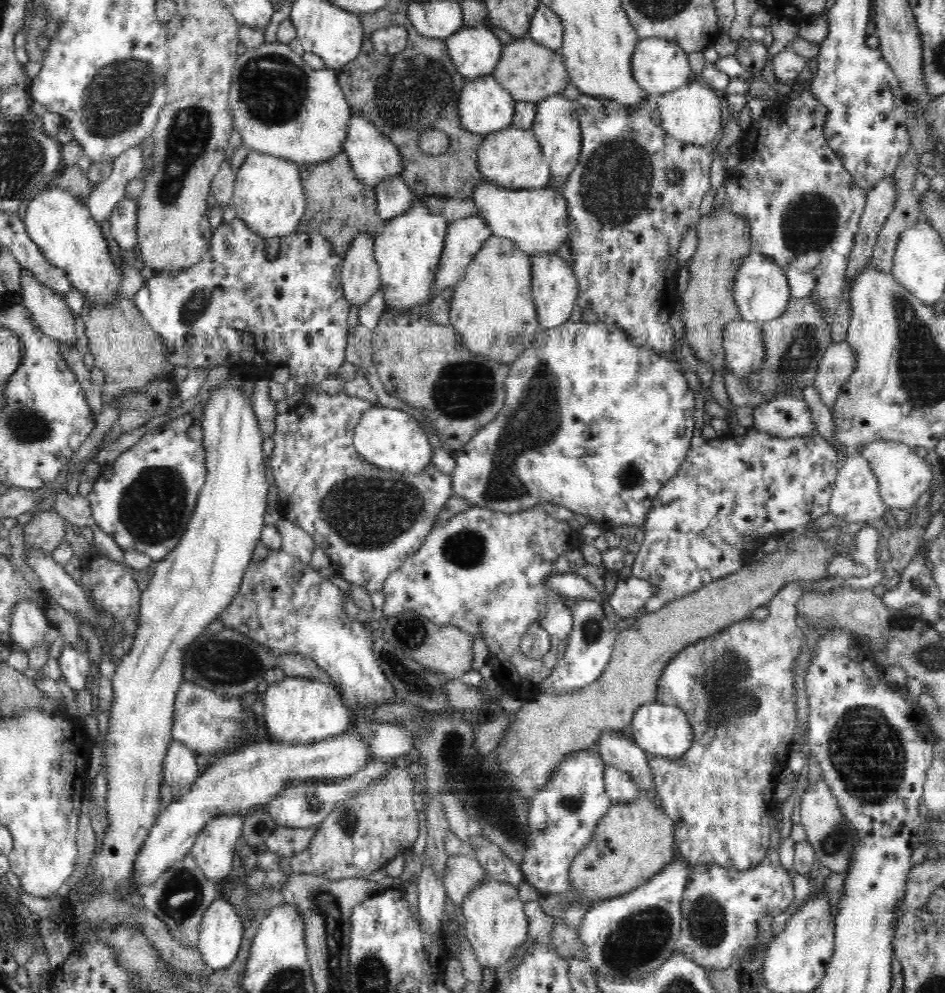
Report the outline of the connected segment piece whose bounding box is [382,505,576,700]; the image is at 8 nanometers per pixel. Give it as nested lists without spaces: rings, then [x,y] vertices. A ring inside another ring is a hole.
[[[540,505],[515,513],[494,512],[487,508],[470,506],[464,510],[464,512],[459,512],[453,517],[448,518],[438,527],[434,526],[431,532],[428,533],[428,536],[426,536],[426,540],[424,540],[423,544],[418,548],[418,551],[410,556],[398,570],[392,572],[392,575],[384,584],[382,591],[385,594],[385,604],[383,607],[384,619],[390,618],[390,616],[396,616],[396,614],[400,614],[404,611],[415,611],[421,616],[428,618],[437,626],[458,627],[460,630],[472,635],[473,638],[478,634],[483,635],[491,656],[491,660],[488,663],[490,663],[493,669],[493,678],[498,682],[503,694],[514,696],[516,699],[522,698],[525,700],[531,698],[540,693],[540,684],[551,675],[554,666],[556,666],[556,662],[558,662],[558,646],[562,644],[564,638],[570,636],[572,627],[574,626],[572,613],[570,613],[570,609],[568,609],[568,597],[563,596],[559,592],[552,592],[546,587],[546,580],[548,580],[552,574],[558,574],[554,571],[554,567],[552,567],[554,560],[573,551],[573,548],[576,548],[576,546],[572,544],[572,530],[572,527],[568,525],[567,521],[561,521],[550,516]],[[533,624],[541,625],[541,628],[546,633],[546,638],[548,638],[550,642],[549,651],[541,658],[538,658],[538,660],[532,660],[524,656],[524,653],[520,650],[520,641],[522,640],[523,634],[527,631],[528,626],[532,626]]]

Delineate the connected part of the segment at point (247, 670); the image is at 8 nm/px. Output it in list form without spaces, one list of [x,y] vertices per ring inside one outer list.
[[[225,628],[216,634],[206,632],[208,634],[198,636],[198,640],[194,640],[190,644],[190,648],[184,652],[184,668],[194,668],[194,684],[200,684],[202,688],[208,688],[218,695],[240,696],[242,698],[242,694],[254,690],[256,686],[264,687],[266,672],[270,668],[279,666],[287,676],[313,679],[322,684],[332,685],[340,695],[342,694],[339,686],[334,684],[326,675],[326,671],[307,656],[302,654],[276,656],[263,644],[258,644],[231,628]]]

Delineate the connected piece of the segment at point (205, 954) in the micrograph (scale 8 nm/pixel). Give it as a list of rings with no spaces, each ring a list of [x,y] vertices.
[[[226,897],[214,900],[206,909],[196,947],[210,971],[228,967],[236,960],[243,939],[242,927],[242,917]]]

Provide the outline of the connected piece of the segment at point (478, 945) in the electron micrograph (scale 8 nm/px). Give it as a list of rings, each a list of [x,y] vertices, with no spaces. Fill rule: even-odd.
[[[493,880],[484,881],[483,883],[478,883],[469,892],[469,895],[466,895],[466,899],[461,902],[461,905],[461,912],[466,918],[466,939],[474,949],[478,962],[483,968],[498,971],[500,966],[517,951],[517,948],[526,942],[528,936],[529,920],[524,910],[525,903],[518,897],[518,886]]]

